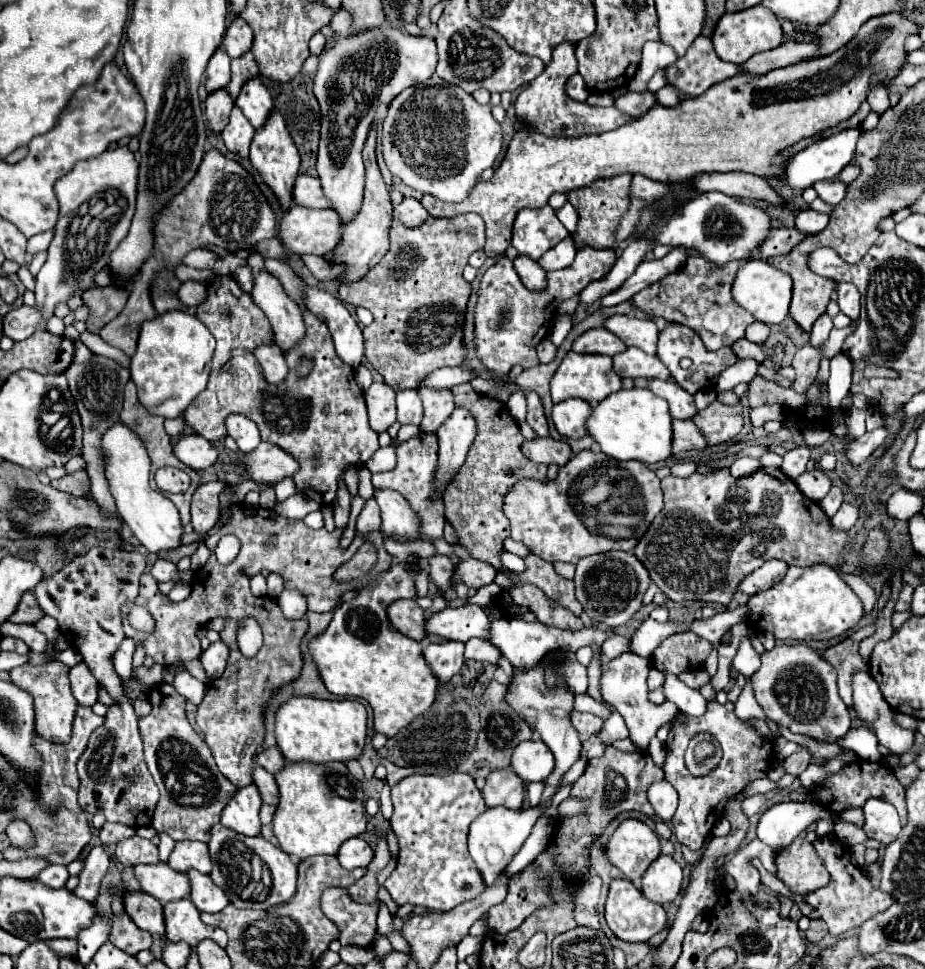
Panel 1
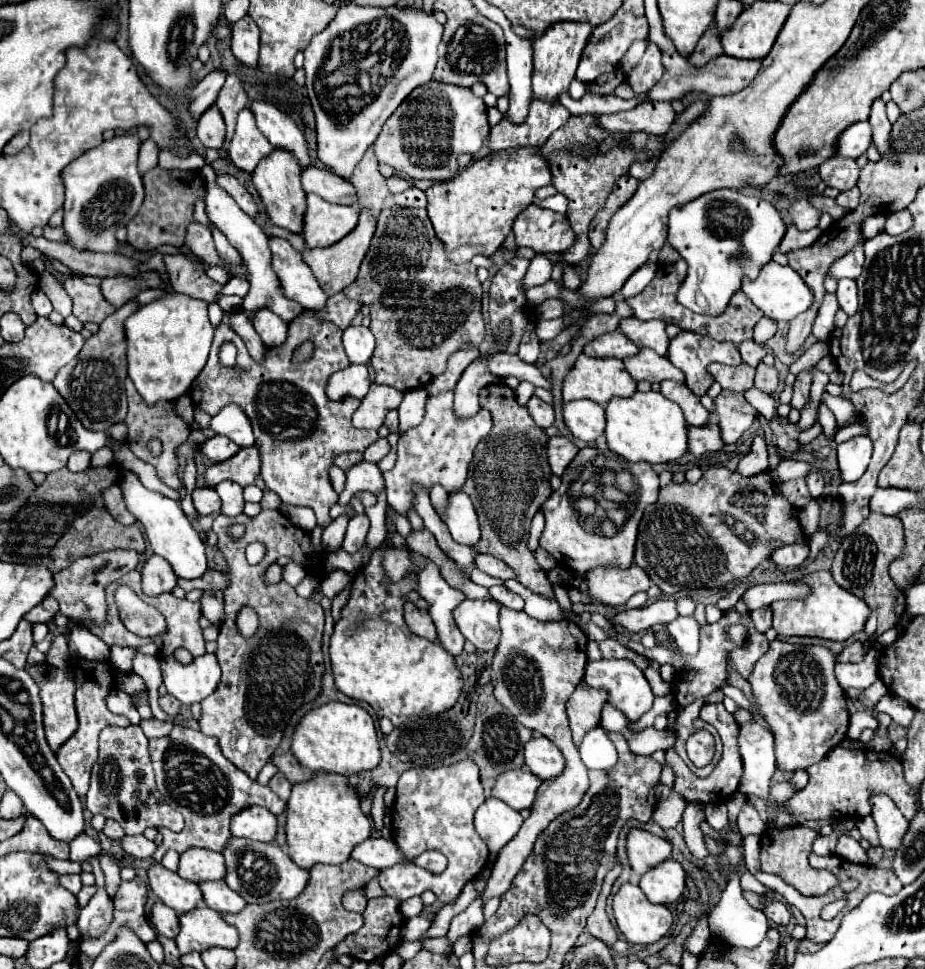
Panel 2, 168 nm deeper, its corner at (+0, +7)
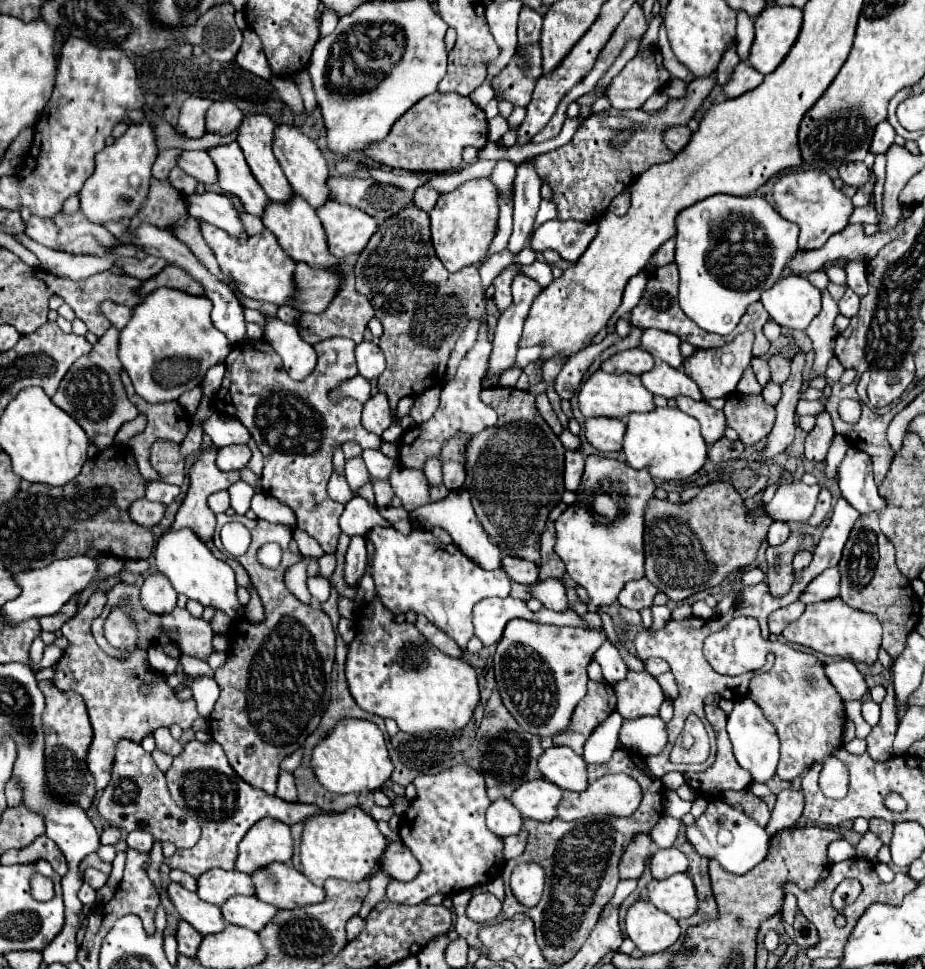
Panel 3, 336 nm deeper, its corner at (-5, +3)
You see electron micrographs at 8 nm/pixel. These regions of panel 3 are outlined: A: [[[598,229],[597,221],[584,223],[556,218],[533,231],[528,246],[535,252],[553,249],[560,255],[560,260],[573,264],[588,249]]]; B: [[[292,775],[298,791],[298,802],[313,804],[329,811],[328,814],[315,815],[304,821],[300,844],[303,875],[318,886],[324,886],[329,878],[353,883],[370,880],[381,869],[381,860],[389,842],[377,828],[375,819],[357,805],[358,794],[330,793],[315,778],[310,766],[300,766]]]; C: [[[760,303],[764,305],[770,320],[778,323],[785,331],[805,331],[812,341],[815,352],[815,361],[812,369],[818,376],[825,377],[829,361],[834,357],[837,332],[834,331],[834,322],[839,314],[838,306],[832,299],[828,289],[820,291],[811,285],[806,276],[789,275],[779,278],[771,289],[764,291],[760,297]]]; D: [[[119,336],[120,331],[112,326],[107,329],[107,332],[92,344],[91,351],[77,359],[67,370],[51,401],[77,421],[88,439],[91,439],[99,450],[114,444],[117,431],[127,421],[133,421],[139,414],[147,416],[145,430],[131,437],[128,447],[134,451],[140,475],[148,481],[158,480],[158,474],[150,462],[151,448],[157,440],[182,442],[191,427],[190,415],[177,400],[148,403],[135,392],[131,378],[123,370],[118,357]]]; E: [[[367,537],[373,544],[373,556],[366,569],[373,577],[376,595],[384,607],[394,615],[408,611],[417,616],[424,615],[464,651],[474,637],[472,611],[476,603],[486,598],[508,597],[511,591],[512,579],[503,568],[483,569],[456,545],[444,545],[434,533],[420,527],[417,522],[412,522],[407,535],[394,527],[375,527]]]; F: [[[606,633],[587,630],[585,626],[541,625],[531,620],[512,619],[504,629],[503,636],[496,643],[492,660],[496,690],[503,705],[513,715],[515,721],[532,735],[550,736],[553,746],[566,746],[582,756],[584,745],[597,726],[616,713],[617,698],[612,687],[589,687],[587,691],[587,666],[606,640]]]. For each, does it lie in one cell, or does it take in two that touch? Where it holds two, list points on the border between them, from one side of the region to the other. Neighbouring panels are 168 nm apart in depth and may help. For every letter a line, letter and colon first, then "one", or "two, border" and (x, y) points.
A: one
B: two, border (356, 805), (354, 804), (344, 810), (329, 813)
C: two, border (821, 291), (820, 310), (810, 321), (805, 331)
D: two, border (122, 369), (119, 378), (126, 397), (140, 413)
E: one
F: two, border (587, 691), (574, 707), (566, 728), (552, 737)

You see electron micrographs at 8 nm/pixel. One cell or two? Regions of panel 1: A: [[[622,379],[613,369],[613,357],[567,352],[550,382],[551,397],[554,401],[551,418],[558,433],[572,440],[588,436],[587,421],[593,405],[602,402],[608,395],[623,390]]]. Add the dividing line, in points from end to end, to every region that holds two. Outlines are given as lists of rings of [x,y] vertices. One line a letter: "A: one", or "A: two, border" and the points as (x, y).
A: two, border (554, 404), (567, 400), (570, 397), (578, 397), (592, 405)

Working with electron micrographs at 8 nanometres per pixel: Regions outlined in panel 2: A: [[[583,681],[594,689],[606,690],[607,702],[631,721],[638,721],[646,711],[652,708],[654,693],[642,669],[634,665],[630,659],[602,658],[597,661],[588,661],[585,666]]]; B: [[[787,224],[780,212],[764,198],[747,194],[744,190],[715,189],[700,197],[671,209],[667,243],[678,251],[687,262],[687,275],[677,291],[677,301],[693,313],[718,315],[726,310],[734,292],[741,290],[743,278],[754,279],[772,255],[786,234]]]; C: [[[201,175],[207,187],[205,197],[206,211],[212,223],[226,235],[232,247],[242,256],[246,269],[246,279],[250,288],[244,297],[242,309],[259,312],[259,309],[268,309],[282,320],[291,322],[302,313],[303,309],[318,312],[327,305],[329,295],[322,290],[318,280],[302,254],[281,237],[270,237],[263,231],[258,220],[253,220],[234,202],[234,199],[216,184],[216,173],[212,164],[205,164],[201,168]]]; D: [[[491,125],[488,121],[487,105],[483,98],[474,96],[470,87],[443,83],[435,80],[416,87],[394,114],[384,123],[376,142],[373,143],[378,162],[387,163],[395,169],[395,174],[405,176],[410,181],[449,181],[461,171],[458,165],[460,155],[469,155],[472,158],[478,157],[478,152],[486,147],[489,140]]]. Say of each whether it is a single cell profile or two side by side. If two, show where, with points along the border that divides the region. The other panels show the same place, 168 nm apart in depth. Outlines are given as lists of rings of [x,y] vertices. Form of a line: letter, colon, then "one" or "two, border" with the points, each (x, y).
A: one
B: one
C: two, border (270, 237), (268, 243), (271, 266), (277, 276), (282, 292), (303, 308)
D: one

